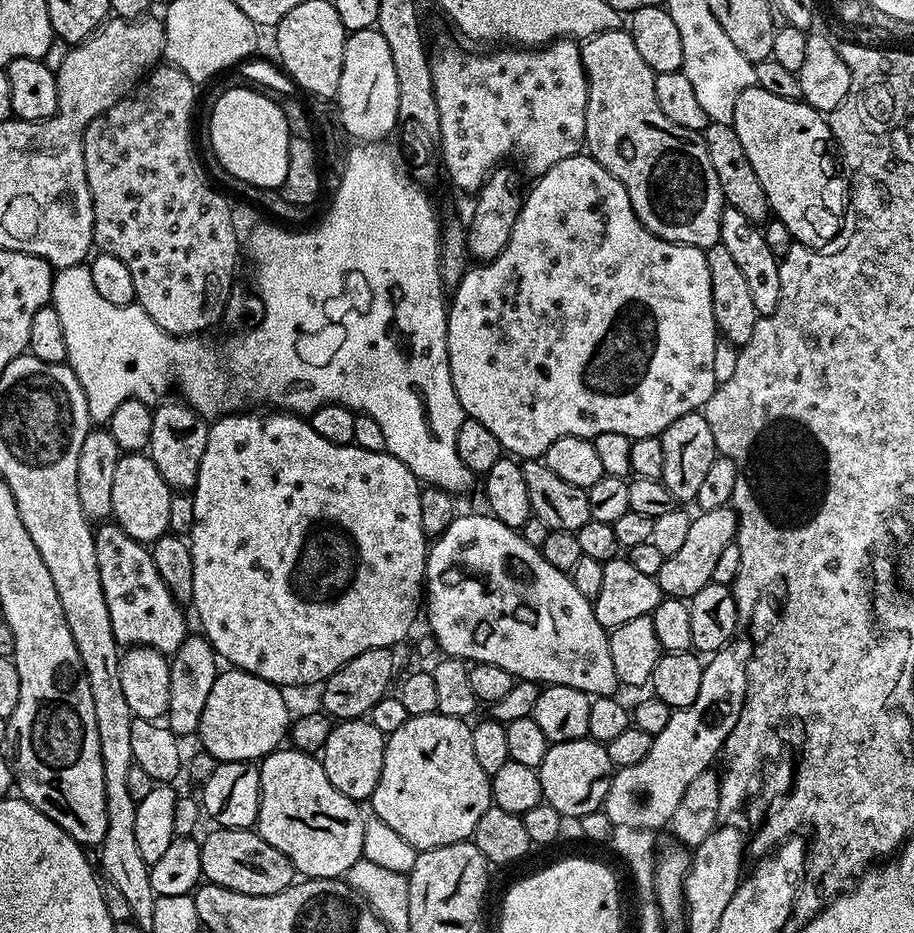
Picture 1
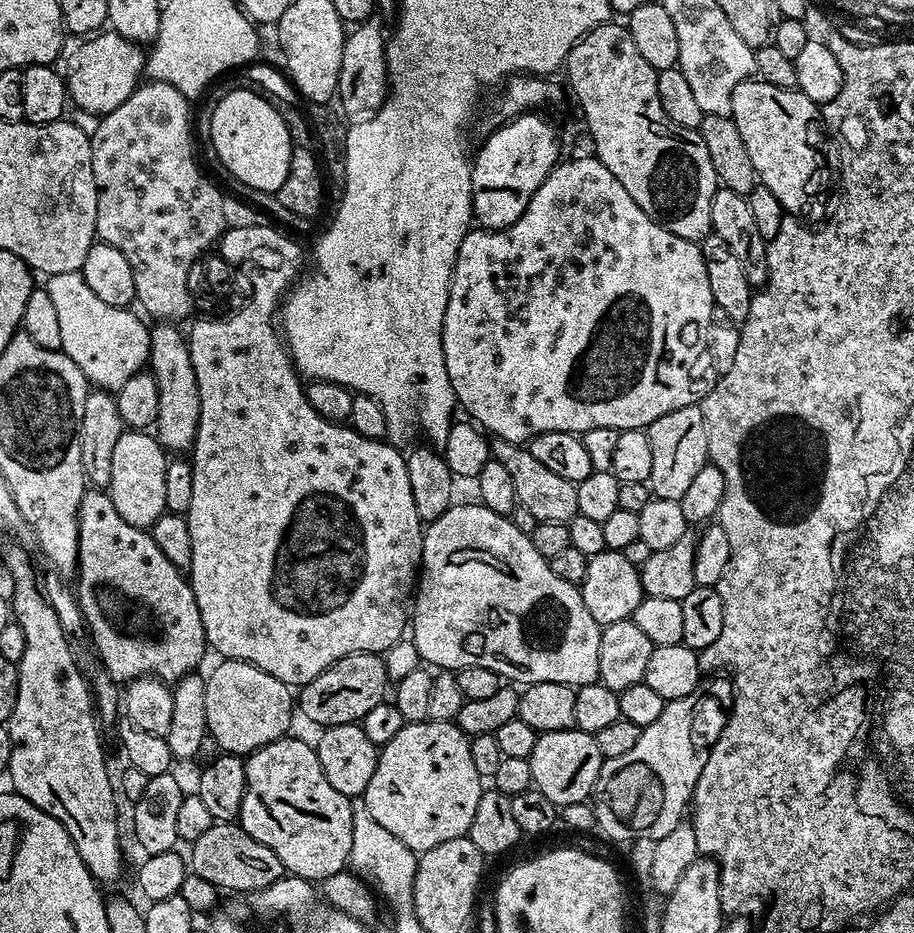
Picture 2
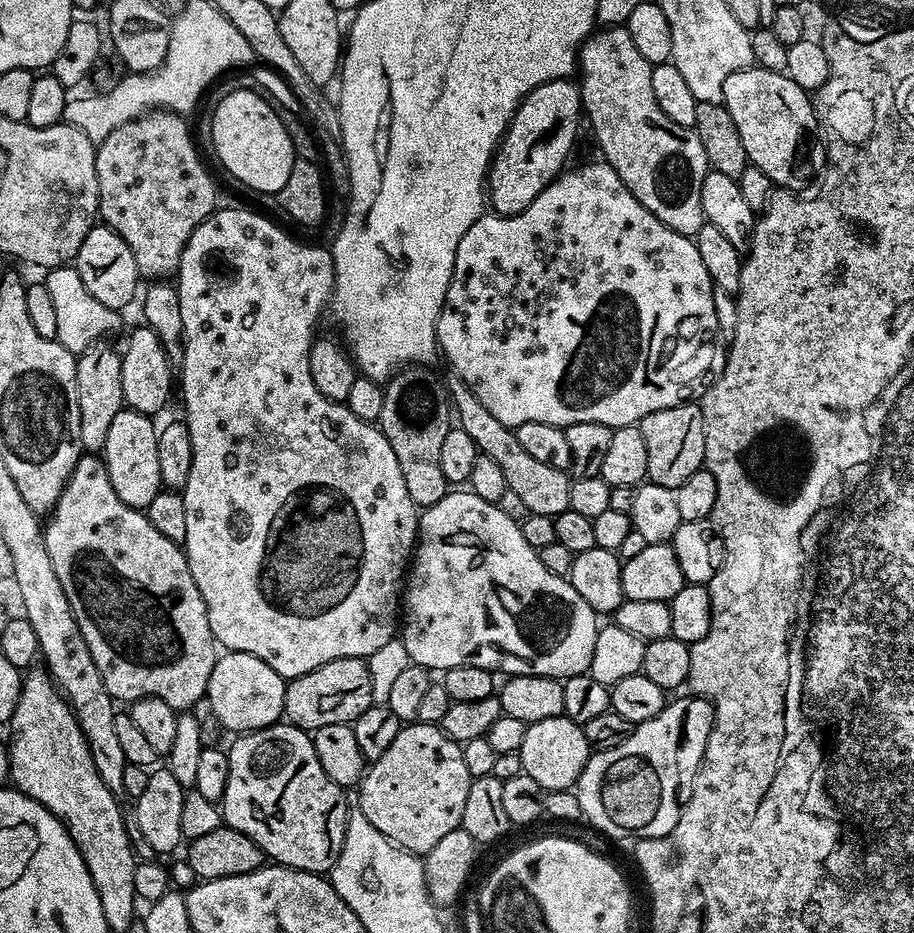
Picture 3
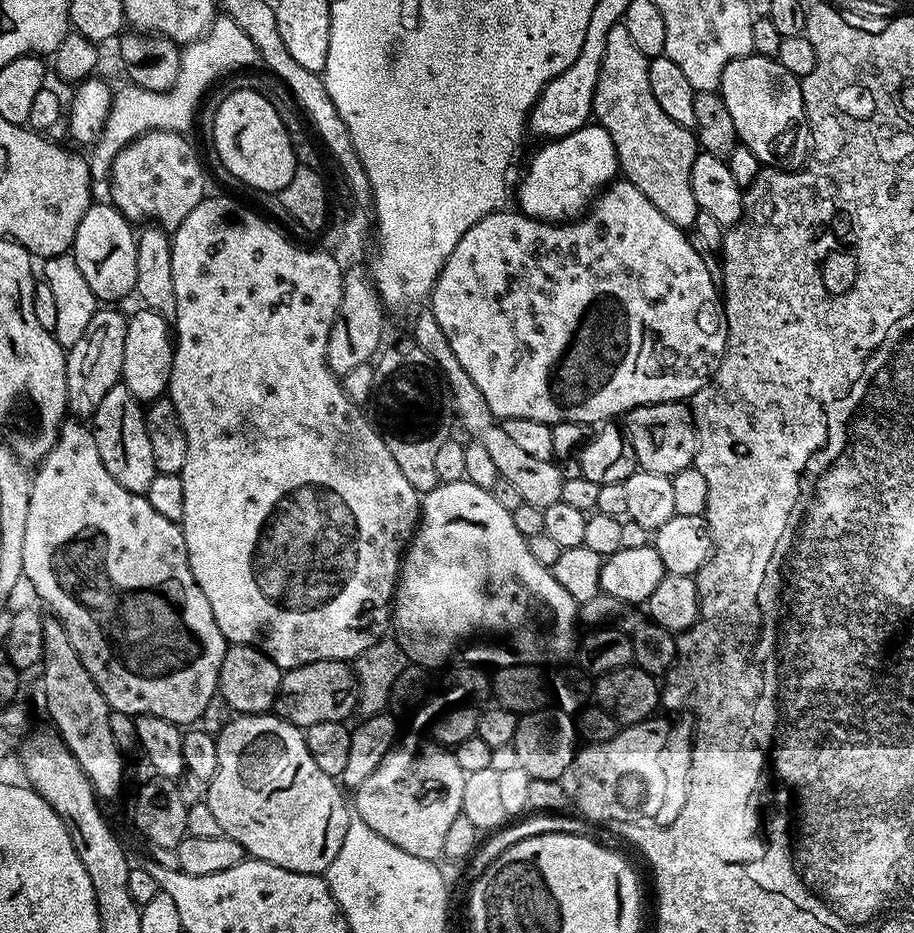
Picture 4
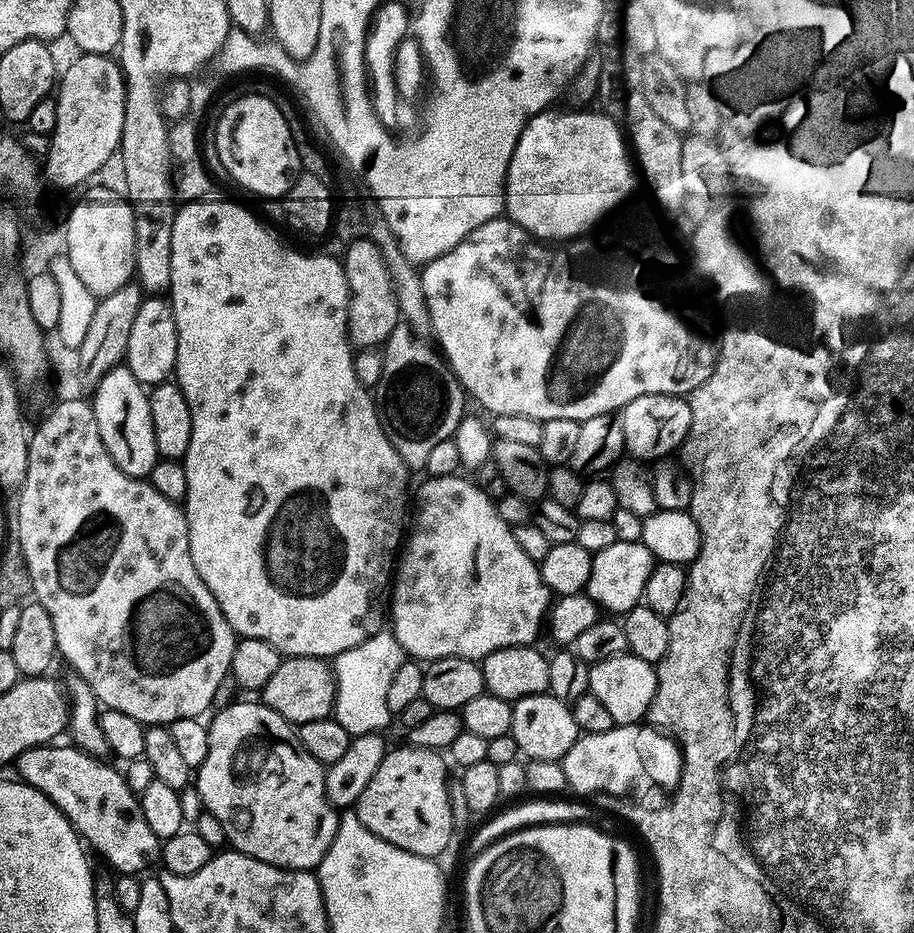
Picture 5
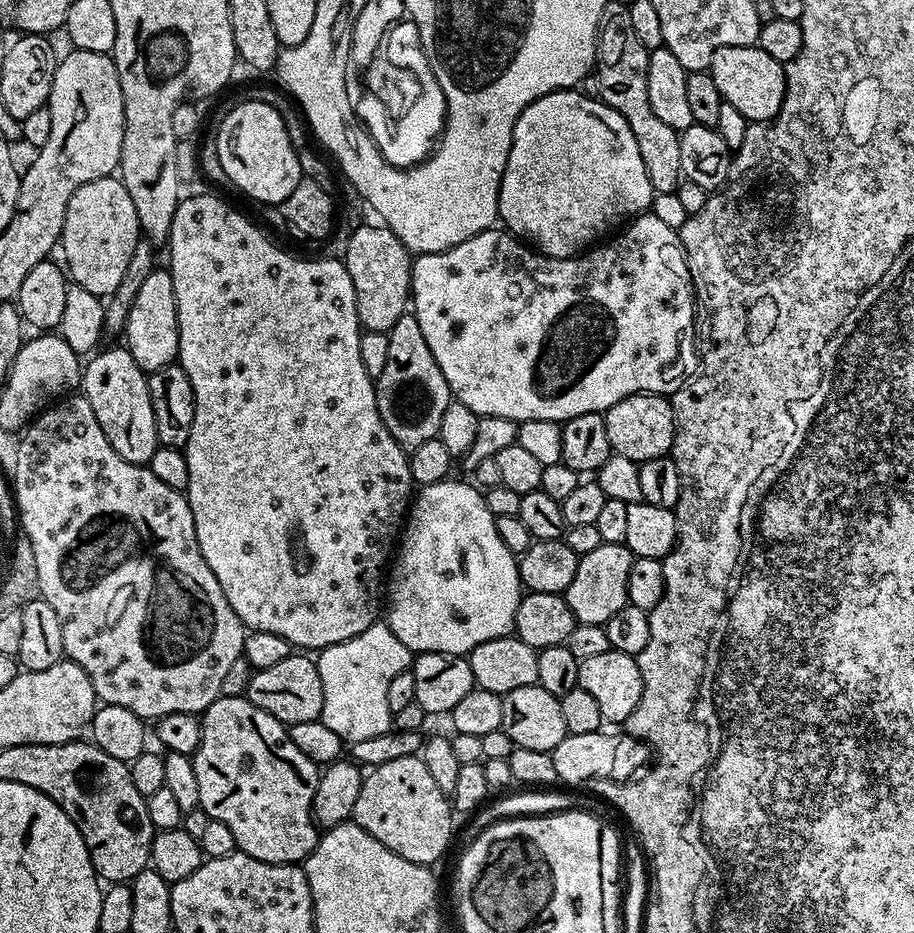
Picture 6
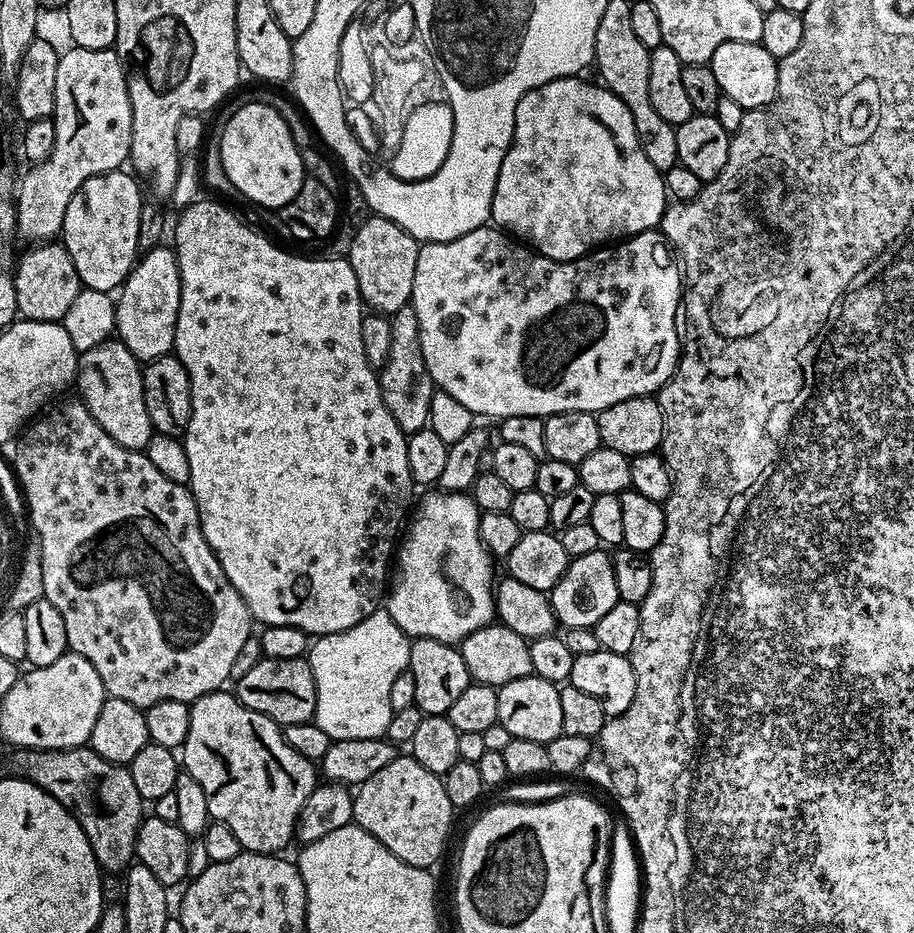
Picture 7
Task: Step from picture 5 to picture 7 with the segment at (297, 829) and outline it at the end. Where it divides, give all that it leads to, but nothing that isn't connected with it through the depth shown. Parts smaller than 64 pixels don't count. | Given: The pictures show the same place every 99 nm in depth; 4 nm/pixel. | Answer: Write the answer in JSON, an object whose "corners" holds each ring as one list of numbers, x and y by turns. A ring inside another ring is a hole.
{"corners":[[221,690,211,692,202,698,191,701,190,707,190,730,186,734,186,742,182,746,182,768,194,778,194,782,198,782,198,786,202,786,202,790,206,790,206,798,208,799,208,815,217,824,225,824,230,826,230,830,234,830,234,834,238,837,241,849,246,852,266,852,269,854,280,854,285,850,284,847,288,843,293,843,296,835,296,819,302,810,302,806,306,802,306,798,310,798,310,794,316,788,318,783,318,768,315,763,306,758,302,758,302,754,298,754,298,750,294,750,294,746,290,746,286,742,281,725,274,723,270,718,266,718,266,714,258,714,249,708,241,708,235,699,228,700,227,691]]}

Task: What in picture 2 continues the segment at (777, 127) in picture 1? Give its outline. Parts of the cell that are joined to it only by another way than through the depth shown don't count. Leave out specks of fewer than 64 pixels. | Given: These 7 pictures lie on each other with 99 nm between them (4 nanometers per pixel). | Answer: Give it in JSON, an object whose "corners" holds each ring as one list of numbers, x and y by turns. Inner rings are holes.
{"corners":[[753,78,751,80,744,80,738,86,734,86,734,98,732,99,732,120,738,126,738,134,742,134,742,143,746,146,746,151,750,153,750,159,754,161,754,170,756,171,757,181,766,190,771,190,774,198,778,198,778,202,783,206,785,213,796,214,792,212,804,212,816,200,816,195,823,190,828,184,828,168,824,165,822,157,816,153,816,148,812,145,812,123,818,120,818,105,806,98,806,94,802,94,796,88,779,88,778,86,770,86,765,80]]}

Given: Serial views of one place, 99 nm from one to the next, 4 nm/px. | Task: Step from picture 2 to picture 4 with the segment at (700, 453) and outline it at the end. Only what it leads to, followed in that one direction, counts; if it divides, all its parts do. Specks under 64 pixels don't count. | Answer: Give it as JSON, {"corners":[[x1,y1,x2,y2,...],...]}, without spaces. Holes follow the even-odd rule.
{"corners":[[687,403,647,404,627,413,626,420,632,423,630,439,634,446,637,465,643,471,673,476,693,467,696,459,698,433,694,413]]}

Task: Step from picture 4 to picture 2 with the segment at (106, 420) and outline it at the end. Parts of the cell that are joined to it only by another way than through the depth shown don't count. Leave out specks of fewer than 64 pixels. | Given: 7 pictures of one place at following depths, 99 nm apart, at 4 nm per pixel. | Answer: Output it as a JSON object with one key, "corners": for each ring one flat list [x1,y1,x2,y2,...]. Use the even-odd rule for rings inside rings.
{"corners":[[125,430,114,445,110,482,106,489,114,502,114,510,130,522,130,526,151,529,152,523,166,510,166,466,169,457,148,430]]}

